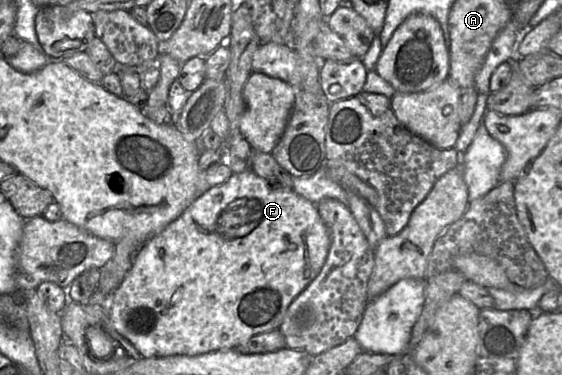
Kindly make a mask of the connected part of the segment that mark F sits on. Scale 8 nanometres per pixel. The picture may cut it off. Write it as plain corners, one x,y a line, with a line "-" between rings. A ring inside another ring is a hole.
250,169
234,173
219,186
212,187
183,213
151,237
137,250
133,265
107,302
109,319
114,329
137,349
143,358
173,355
195,356
223,349
235,349
254,335
278,329
291,302
318,276
330,248
329,231
321,219
317,205
292,189
271,189
267,182

